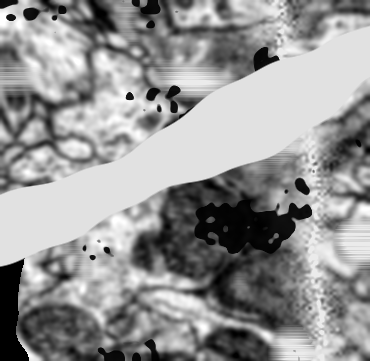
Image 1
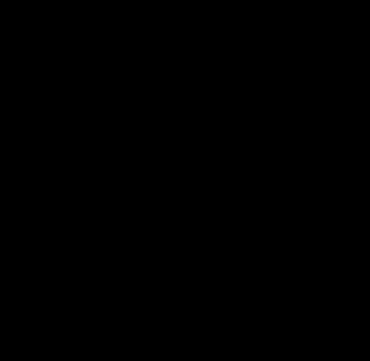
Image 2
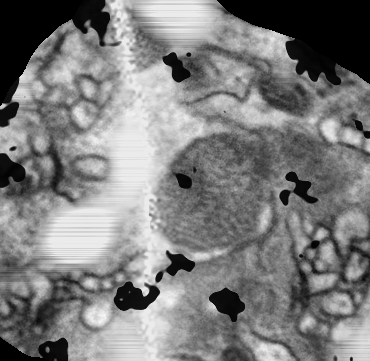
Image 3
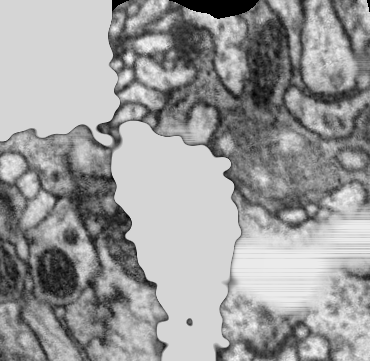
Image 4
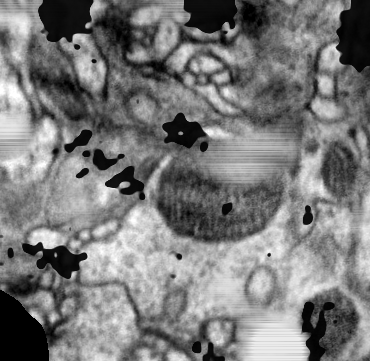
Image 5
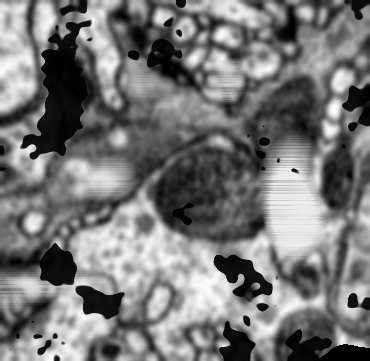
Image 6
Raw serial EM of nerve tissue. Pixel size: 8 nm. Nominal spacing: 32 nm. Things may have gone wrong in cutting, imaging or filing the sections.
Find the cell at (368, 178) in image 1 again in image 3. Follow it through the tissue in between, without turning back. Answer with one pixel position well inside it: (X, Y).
(336, 302)

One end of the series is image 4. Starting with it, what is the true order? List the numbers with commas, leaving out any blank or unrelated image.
4, 5, 3, 6, 1

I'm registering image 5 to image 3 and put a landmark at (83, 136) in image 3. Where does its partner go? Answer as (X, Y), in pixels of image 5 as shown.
(199, 324)

